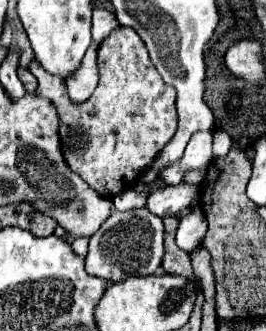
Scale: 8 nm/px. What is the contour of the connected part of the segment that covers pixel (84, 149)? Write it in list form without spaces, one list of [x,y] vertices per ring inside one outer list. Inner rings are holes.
[[[130,27],[114,29],[110,37],[100,43],[100,83],[88,101],[70,101],[64,79],[44,71],[36,59],[30,61],[28,69],[38,79],[36,95],[52,101],[58,109],[58,133],[68,167],[104,197],[116,197],[120,191],[132,189],[134,181],[142,177],[142,169],[152,165],[176,133],[176,89],[162,81],[144,41]]]

